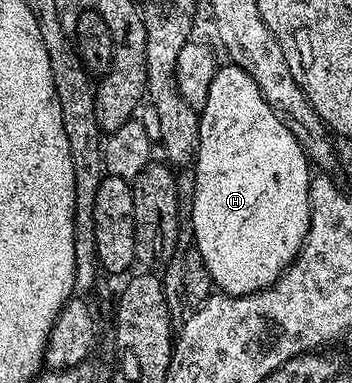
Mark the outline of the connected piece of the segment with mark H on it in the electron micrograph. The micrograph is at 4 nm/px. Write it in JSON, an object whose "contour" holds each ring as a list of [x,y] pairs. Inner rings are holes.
{"contour":[[[230,63],[220,64],[215,71],[215,78],[208,89],[208,101],[199,113],[199,151],[193,162],[193,176],[195,179],[195,198],[193,199],[192,231],[193,245],[205,263],[214,288],[222,291],[228,297],[248,297],[251,293],[260,293],[263,289],[270,289],[284,273],[290,269],[303,242],[307,240],[307,232],[311,226],[311,179],[313,169],[307,159],[307,153],[297,143],[293,131],[269,107],[267,100],[261,95],[257,83],[239,65]]]}

